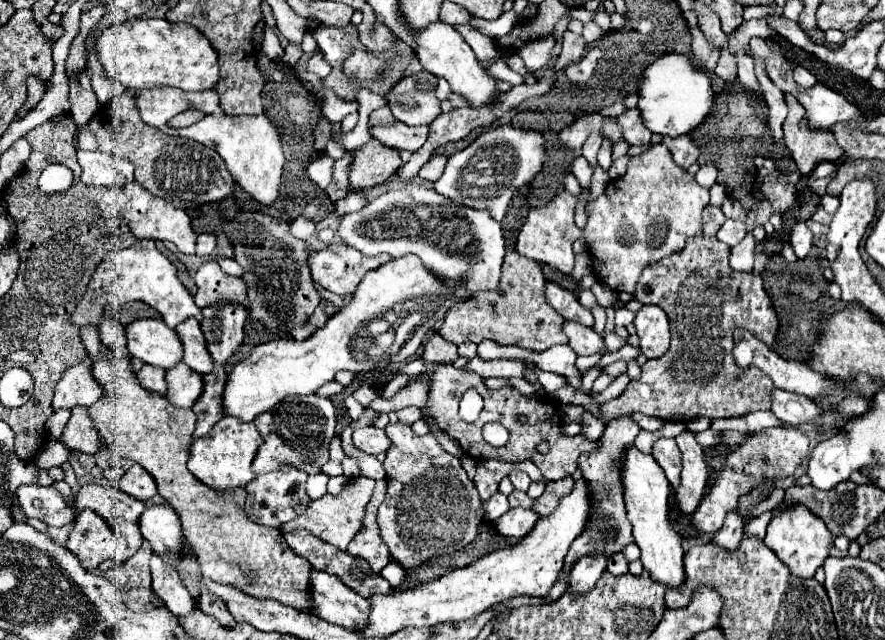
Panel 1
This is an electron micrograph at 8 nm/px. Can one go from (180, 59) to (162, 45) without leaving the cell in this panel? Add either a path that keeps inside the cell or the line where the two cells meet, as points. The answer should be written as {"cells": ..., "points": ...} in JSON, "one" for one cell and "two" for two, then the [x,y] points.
{"cells":"one","points":[[171,52]]}

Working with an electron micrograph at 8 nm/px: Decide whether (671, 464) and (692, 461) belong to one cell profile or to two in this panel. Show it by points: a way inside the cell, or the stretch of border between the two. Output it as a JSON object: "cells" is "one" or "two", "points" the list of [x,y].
{"cells":"two","points":[[673,491],[677,490],[677,487],[680,485],[682,471],[681,450],[678,448],[675,439]]}

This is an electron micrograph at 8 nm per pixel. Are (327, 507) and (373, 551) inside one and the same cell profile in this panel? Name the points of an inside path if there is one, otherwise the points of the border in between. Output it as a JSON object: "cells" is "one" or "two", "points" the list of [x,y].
{"cells":"two","points":[[346,551],[353,537],[356,537],[357,533],[361,532],[365,511],[371,500],[376,480]]}

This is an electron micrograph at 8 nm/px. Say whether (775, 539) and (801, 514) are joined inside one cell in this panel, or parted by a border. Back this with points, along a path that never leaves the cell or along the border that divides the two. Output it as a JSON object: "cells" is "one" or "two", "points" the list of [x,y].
{"cells":"one","points":[[777,535],[791,530]]}

